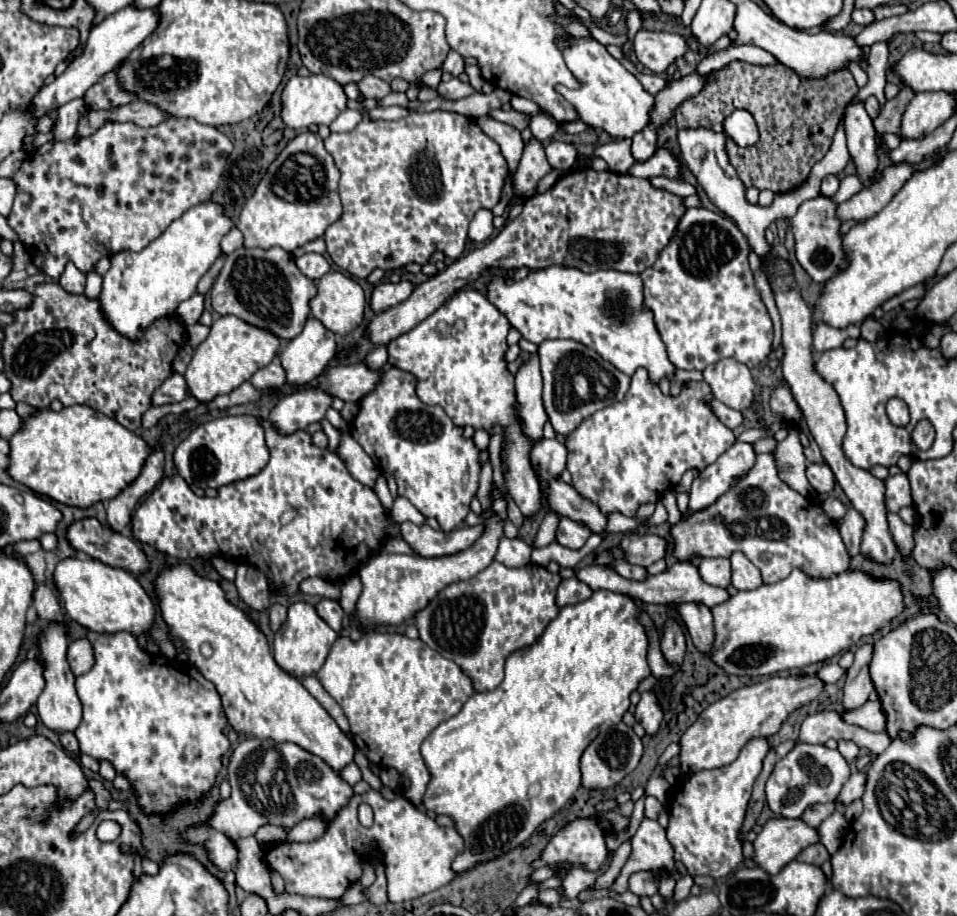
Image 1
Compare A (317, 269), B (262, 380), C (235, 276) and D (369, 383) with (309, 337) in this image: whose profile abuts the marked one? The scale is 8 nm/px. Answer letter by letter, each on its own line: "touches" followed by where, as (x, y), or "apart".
A: apart
B: touches (283, 369)
C: touches (299, 333)
D: touches (318, 376)

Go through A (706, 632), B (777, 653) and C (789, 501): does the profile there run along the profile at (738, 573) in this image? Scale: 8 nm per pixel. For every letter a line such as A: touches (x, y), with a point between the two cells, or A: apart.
A: apart
B: touches (750, 589)
C: touches (751, 562)

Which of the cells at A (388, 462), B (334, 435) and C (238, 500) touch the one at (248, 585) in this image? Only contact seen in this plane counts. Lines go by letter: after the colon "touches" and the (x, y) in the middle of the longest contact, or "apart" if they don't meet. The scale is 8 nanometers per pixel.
A: apart
B: apart
C: touches (261, 572)

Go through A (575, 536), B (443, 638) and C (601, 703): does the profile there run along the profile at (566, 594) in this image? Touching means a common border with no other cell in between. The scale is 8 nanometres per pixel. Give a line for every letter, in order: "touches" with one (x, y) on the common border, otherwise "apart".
A: apart
B: touches (556, 594)
C: touches (577, 602)

